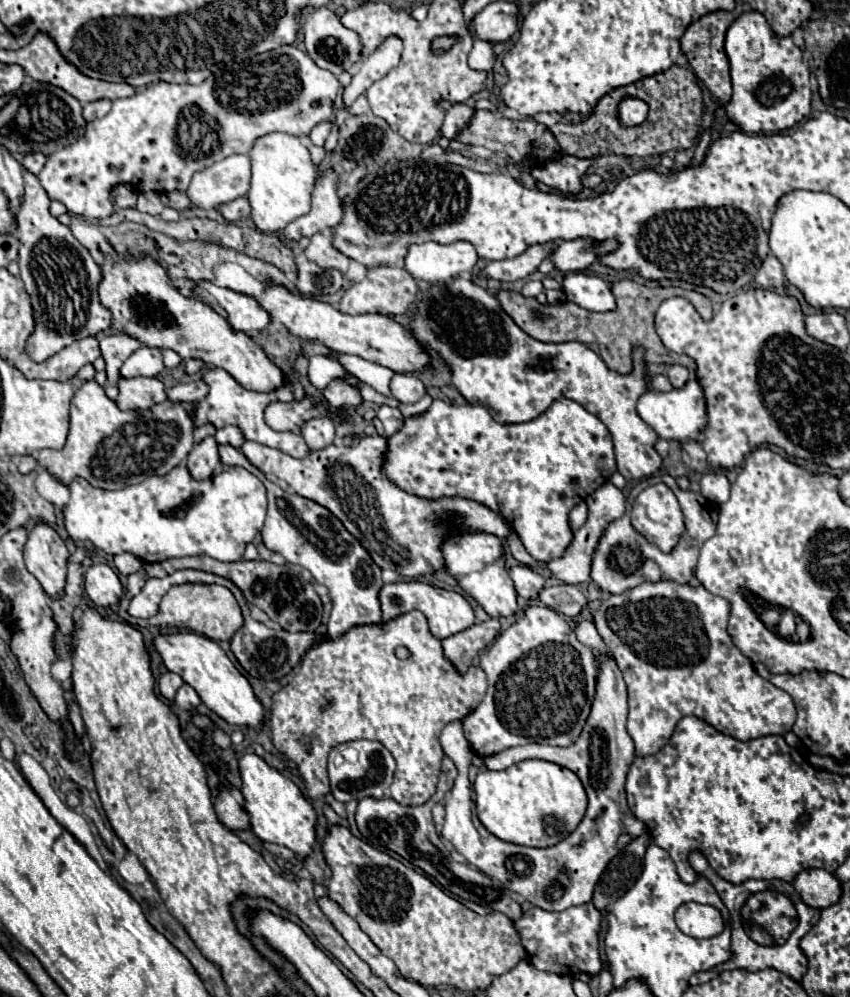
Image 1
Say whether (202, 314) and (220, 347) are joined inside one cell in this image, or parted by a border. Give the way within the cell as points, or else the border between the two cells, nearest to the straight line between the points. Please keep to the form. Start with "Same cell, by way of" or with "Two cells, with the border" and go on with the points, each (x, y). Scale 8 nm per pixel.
Same cell, by way of (208, 331)

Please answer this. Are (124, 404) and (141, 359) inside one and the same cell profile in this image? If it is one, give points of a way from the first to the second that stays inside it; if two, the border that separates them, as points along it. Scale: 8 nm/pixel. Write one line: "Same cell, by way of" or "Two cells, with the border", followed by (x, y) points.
Two cells, with the border (120, 377), (124, 377), (125, 379), (133, 379), (133, 377), (160, 377)

